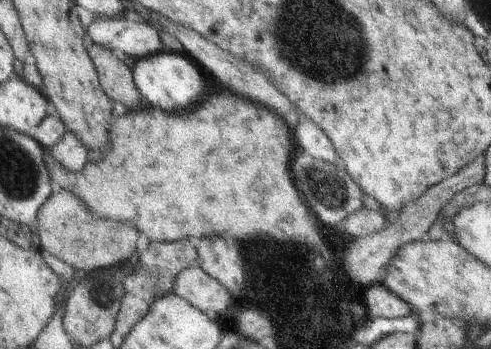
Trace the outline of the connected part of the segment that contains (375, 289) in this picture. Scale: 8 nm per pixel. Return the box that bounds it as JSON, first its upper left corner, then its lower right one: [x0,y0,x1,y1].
[362,284,412,320]

